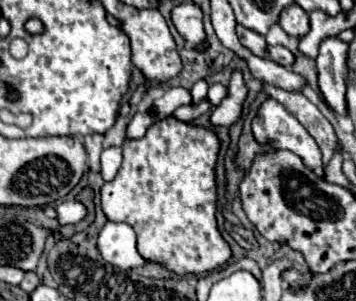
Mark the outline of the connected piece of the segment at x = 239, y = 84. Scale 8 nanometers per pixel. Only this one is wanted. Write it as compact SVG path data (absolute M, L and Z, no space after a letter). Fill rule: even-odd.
M234 71L228 83L228 95L222 99L222 103L218 107L214 107L210 121L214 125L232 125L240 119L242 115L242 107L248 95L248 87L244 83L242 71Z

